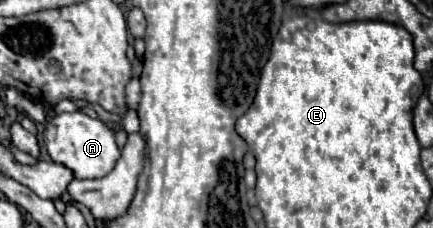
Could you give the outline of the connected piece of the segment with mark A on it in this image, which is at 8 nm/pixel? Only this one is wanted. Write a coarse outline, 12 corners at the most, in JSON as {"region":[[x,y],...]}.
{"region":[[83,112],[47,122],[51,160],[103,178],[121,156],[113,130]]}

